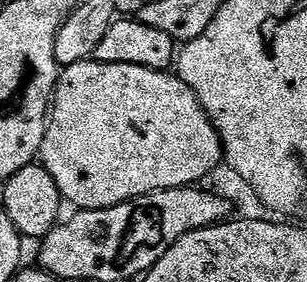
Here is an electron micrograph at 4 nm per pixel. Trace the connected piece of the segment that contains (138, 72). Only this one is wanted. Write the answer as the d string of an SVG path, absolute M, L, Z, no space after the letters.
M97 58L81 60L75 64L67 64L61 69L58 87L54 89L54 98L48 117L46 133L44 134L40 160L44 167L56 178L58 188L62 192L63 197L70 199L71 196L74 200L87 200L85 203L90 206L107 208L125 200L135 200L138 196L143 196L156 190L197 185L202 182L202 179L209 172L217 170L218 163L220 165L223 163L222 136L218 132L217 125L214 124L209 113L206 112L206 108L202 105L201 98L198 97L197 92L181 76L177 74L169 76L168 73L169 71L161 68L149 68L143 64L112 64Z

